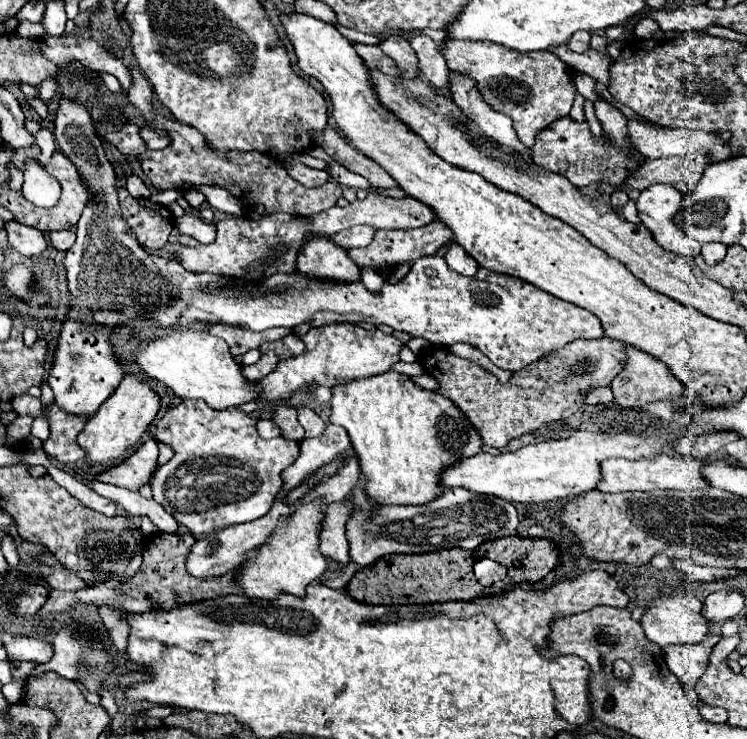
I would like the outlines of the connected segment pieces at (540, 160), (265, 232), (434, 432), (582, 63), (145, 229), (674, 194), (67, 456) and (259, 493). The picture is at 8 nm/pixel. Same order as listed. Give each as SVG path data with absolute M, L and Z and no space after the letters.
M572 117L556 119L554 123L550 123L550 127L546 127L546 131L540 131L532 155L534 163L544 167L546 171L564 175L576 187L586 187L600 181L622 185L630 171L634 171L634 167L644 161L642 155L636 155L636 159L628 159L628 155L614 149L606 137L592 137L588 123L576 123Z
M312 147L308 151L314 157L326 159L328 161L328 173L341 185L347 185L347 182L353 182L353 185L362 186L366 189L366 199L364 201L356 201L348 207L330 207L322 213L316 213L312 217L298 217L298 215L290 215L290 213L272 213L272 215L264 215L262 219L254 221L254 219L242 219L242 217L230 217L224 219L220 223L216 223L218 227L218 237L212 245L198 245L194 249L190 247L178 247L172 255L178 263L182 263L182 267L186 267L188 271L194 273L212 273L212 275L222 275L222 277L230 277L230 279L242 279L242 281L262 281L270 275L276 273L294 273L296 271L296 257L300 253L300 249L306 245L306 241L310 237L322 237L322 235L332 235L338 233L342 229L350 229L356 225L368 225L372 229L408 229L408 227L422 227L428 225L430 221L434 221L434 213L430 207L426 207L424 203L416 201L414 197L406 197L406 199L392 199L386 195L376 193L370 183L348 171L346 167L334 163L324 151L322 147Z
M386 371L374 379L338 385L334 387L330 405L330 423L348 431L352 447L358 455L364 491L376 505L426 505L438 499L442 493L446 493L442 473L462 459L474 457L482 451L482 439L478 439L478 433L474 427L470 427L470 421L462 415L462 411L458 411L450 399L434 391L420 389L410 381L408 375Z
M612 41L608 43L608 49L606 53L596 53L594 49L588 51L588 53L574 53L570 51L568 47L556 47L552 53L556 53L564 63L568 63L574 71L580 71L580 73L586 73L590 77L594 77L598 83L602 83L604 87L610 85L610 79L608 79L608 67L610 67L610 61L614 57L618 57L622 51L622 43L620 41Z
M118 189L122 213L146 251L156 251L166 245L174 231L174 217L167 207L147 198L132 197L126 189Z
M664 183L644 189L636 199L640 223L654 235L654 239L670 253L694 259L700 253L700 243L674 223L680 205L682 193Z
M50 407L50 437L42 443L48 457L60 463L76 463L82 459L82 449L76 443L78 433L84 429L86 419L76 415L66 415L60 407Z
M188 399L168 409L158 421L154 437L158 441L170 443L176 449L176 457L162 465L150 481L154 501L160 503L170 515L174 515L176 521L184 525L194 537L264 517L282 487L280 473L290 467L300 455L300 443L282 437L270 441L260 439L260 435L256 433L256 419L250 419L250 415L242 413L238 407L216 411L200 399Z

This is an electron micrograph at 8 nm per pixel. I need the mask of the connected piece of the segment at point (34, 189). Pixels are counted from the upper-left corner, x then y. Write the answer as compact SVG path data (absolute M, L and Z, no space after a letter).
M26 159L22 195L26 201L38 207L54 207L60 199L60 183L42 169L34 159Z

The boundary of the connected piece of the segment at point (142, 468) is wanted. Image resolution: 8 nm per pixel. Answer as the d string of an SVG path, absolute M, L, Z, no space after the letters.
M148 439L130 459L120 463L118 467L112 467L98 475L98 481L124 487L130 491L138 491L142 485L146 485L152 477L152 473L158 467L158 453L156 453L156 441Z

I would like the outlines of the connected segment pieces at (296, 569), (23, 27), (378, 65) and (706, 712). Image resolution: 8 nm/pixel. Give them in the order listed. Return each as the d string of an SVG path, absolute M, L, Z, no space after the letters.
M318 501L300 507L294 517L286 523L282 521L278 531L270 537L270 543L258 551L258 555L250 555L248 561L240 567L238 583L244 587L244 595L258 599L276 599L278 593L292 593L304 597L306 585L318 579L326 571L326 561L318 549L318 535L324 521L324 509Z
M20 21L20 23L18 23L18 29L16 29L16 35L40 39L40 37L44 37L44 29L42 29L40 23L36 25L36 23L30 23L30 21Z
M354 43L354 49L356 53L364 59L364 63L370 67L370 69L376 69L376 71L382 71L386 75L398 75L398 67L396 63L378 47L378 45L364 45L364 43Z
M700 703L700 715L710 721L710 723L722 723L728 719L726 715L726 709L720 709L720 707L714 707L714 705L706 705L706 703Z

